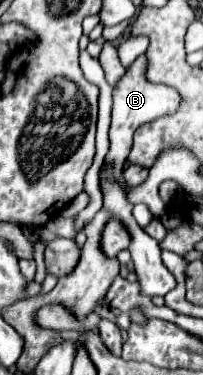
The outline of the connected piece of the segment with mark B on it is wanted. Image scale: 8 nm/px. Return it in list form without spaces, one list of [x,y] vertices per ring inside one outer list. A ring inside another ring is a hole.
[[[140,54],[128,68],[126,74],[118,80],[118,84],[114,86],[114,106],[112,106],[112,126],[110,126],[110,146],[120,146],[120,162],[116,162],[116,150],[108,152],[108,160],[114,164],[114,174],[116,178],[122,178],[122,168],[126,162],[126,154],[130,150],[132,144],[132,134],[134,130],[144,124],[150,122],[154,118],[160,118],[164,114],[172,114],[176,110],[176,106],[180,106],[180,96],[176,94],[176,90],[172,90],[170,86],[162,86],[162,84],[152,84],[146,80],[146,54]]]

